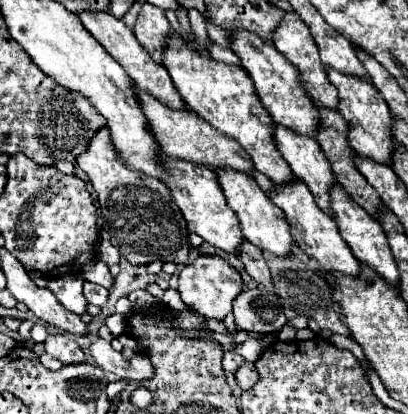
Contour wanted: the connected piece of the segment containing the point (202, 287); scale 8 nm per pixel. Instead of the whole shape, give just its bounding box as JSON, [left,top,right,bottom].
[179,254,243,320]

